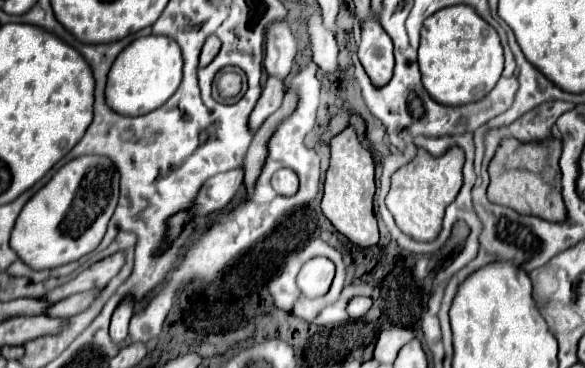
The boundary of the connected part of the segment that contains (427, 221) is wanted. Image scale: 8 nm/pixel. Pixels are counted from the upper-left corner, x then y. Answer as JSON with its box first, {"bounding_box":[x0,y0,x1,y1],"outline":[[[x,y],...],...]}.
{"bounding_box":[386,146,464,242],"outline":[[[452,146],[442,156],[430,156],[430,152],[418,148],[416,156],[392,174],[386,206],[404,234],[420,242],[430,242],[438,236],[438,230],[442,228],[444,210],[460,192],[462,166],[464,166],[464,150],[458,146]]]}

